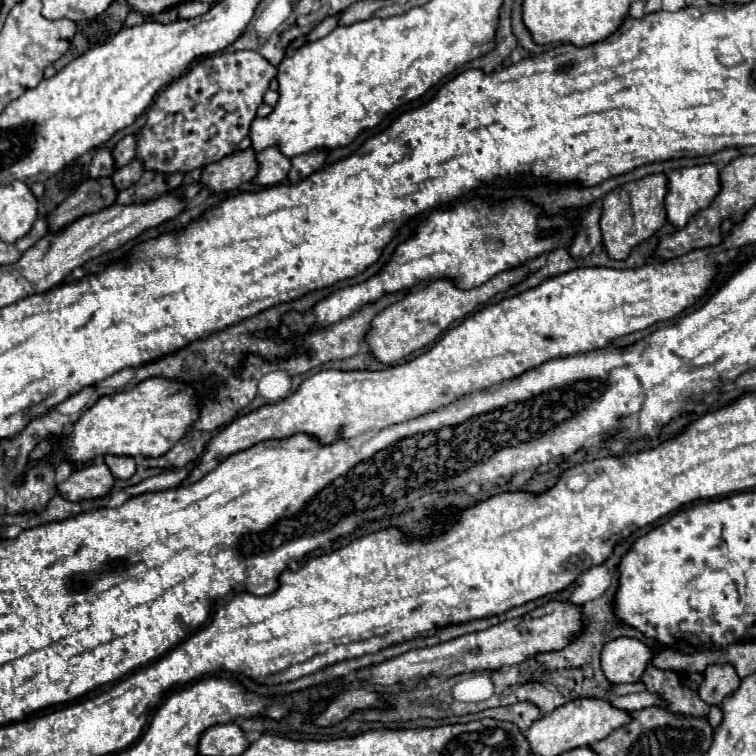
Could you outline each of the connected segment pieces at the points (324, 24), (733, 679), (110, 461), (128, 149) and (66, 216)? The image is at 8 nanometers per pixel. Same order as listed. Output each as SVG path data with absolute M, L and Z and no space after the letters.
M341 13L323 19L323 21L321 21L321 23L319 23L311 33L309 33L309 39L307 39L307 41L315 41L315 39L321 39L321 37L329 35L329 33L339 25L339 17L341 17Z
M711 665L705 669L705 679L699 687L699 699L707 705L721 707L723 699L739 689L741 679L731 665Z
M105 455L103 463L111 469L115 479L129 479L135 473L135 459L133 457L117 457L117 455Z
M127 135L115 145L113 157L115 157L115 167L117 169L127 165L135 157L135 141L137 141L137 135Z
M111 177L87 179L81 183L71 197L67 197L51 215L49 215L49 229L59 231L61 227L75 221L75 217L83 217L87 213L105 209L117 201L117 189Z

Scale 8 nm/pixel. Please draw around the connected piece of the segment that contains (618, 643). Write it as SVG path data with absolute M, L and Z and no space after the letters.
M619 637L609 641L601 653L601 667L611 683L641 681L653 653L639 639Z

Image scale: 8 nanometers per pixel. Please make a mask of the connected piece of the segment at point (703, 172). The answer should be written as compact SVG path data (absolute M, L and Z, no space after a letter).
M715 163L681 167L669 173L669 193L665 197L667 219L683 229L687 221L699 211L711 205L721 189L719 169Z

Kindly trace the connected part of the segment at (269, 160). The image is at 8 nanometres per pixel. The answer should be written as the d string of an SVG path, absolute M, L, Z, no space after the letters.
M277 145L263 149L263 153L257 155L257 161L261 165L257 173L257 183L265 187L283 183L287 179L287 173L291 171L291 159L285 157Z

